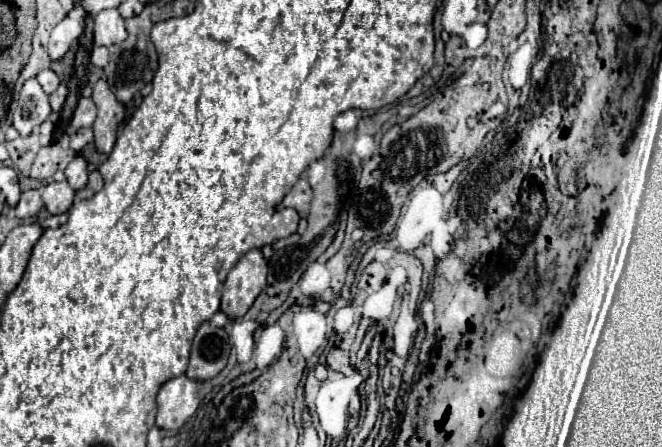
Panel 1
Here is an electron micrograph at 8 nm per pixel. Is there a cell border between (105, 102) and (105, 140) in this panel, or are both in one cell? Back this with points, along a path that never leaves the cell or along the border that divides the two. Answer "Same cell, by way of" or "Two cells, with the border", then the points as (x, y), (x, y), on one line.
Same cell, by way of (107, 122)

